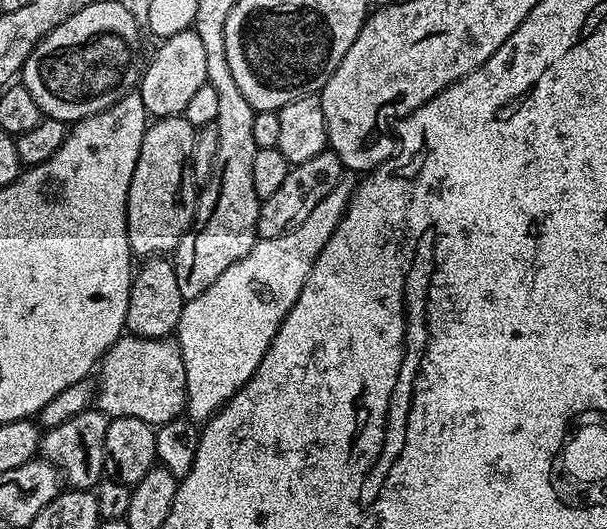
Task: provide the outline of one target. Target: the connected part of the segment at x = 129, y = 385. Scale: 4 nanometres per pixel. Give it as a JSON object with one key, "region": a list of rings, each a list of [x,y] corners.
{"region":[[[130,334],[120,336],[97,365],[94,403],[99,411],[104,412],[109,418],[117,416],[141,418],[141,422],[152,426],[180,419],[187,406],[187,387],[185,386],[185,362],[181,358],[178,339],[154,340]]]}

